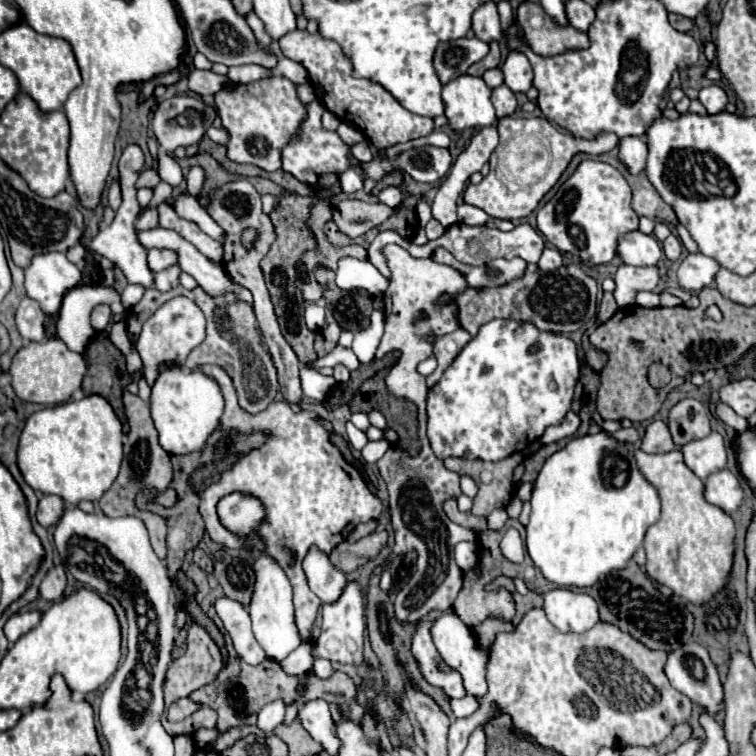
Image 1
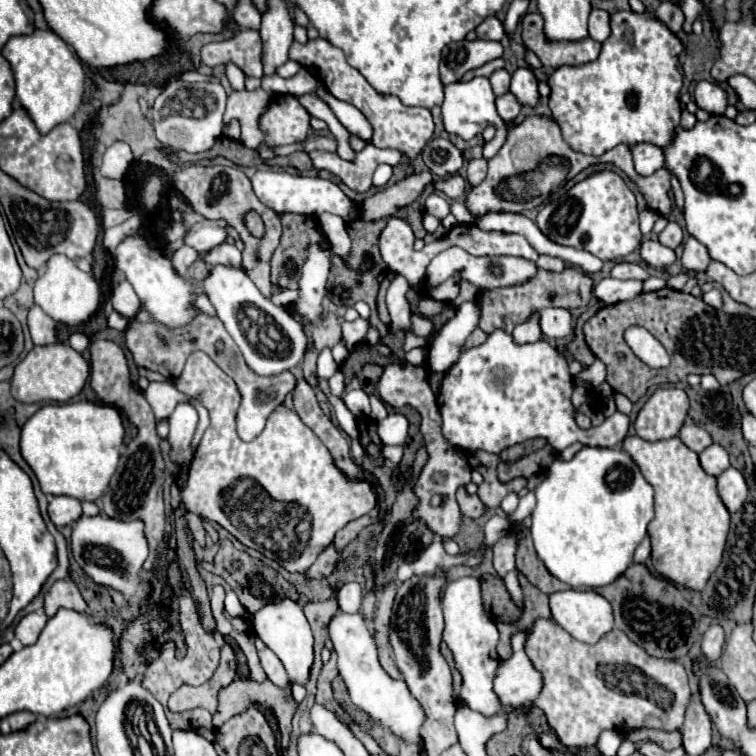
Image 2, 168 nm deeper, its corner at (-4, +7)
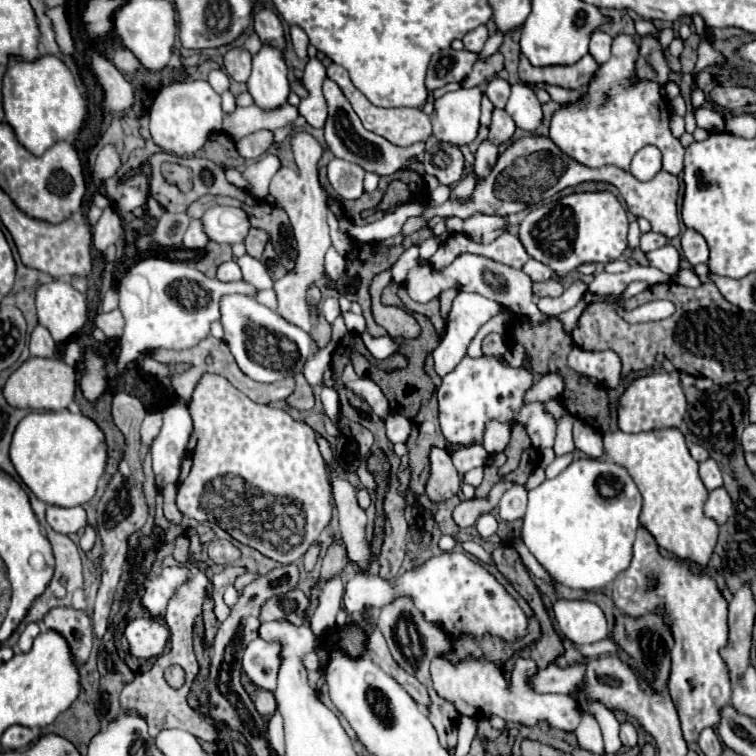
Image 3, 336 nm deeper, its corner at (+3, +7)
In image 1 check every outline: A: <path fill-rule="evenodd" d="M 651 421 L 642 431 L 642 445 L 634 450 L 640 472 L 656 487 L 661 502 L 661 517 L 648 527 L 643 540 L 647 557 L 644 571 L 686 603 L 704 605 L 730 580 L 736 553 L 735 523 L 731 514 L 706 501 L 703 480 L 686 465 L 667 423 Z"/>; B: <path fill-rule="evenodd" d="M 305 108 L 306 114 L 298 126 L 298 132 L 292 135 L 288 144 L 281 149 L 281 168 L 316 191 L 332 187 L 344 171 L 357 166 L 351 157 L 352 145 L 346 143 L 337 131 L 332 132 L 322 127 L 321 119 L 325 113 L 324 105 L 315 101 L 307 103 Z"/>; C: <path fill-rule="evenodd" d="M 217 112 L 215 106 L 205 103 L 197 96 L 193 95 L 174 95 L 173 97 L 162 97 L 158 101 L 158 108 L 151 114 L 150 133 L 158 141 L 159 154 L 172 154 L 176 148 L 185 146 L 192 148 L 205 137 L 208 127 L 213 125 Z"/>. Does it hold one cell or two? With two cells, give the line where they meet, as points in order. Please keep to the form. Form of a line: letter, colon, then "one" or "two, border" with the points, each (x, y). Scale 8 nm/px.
A: two, border (676, 448), (666, 453), (655, 454), (639, 449)
B: one
C: one

